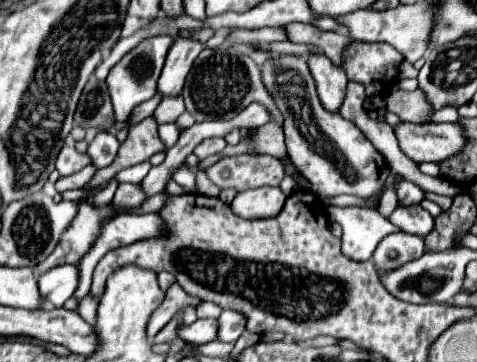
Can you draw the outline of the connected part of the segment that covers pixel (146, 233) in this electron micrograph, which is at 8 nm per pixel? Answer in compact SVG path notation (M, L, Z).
M153 212L153 214L121 214L121 216L113 218L111 222L105 222L105 228L101 230L97 242L91 246L89 254L85 254L85 258L77 264L77 268L81 268L81 284L75 292L75 298L81 302L83 296L89 292L93 268L97 266L97 262L103 258L105 252L119 248L119 246L133 244L137 240L163 238L167 234L165 228L167 228L167 224L163 222L163 218L157 212Z

